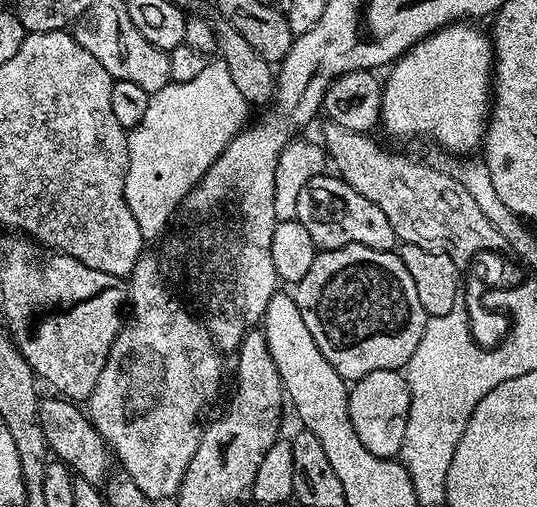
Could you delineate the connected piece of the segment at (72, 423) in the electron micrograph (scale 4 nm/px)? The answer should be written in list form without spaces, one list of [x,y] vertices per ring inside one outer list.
[[[64,397],[52,398],[42,398],[39,405],[39,421],[43,425],[43,437],[50,452],[64,463],[76,478],[98,485],[104,484],[111,471],[111,451],[104,437],[95,430],[88,414],[82,408],[81,411],[77,408],[80,406],[74,400]]]

